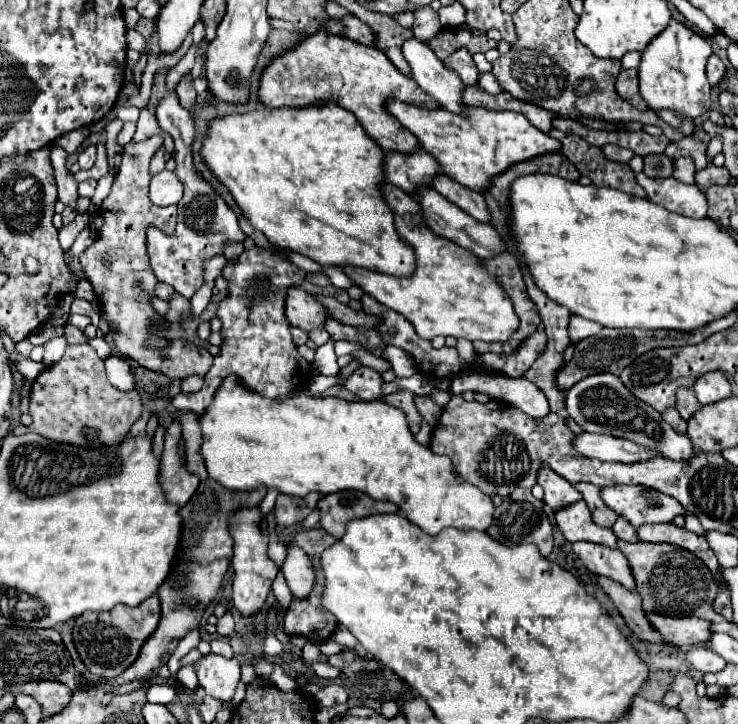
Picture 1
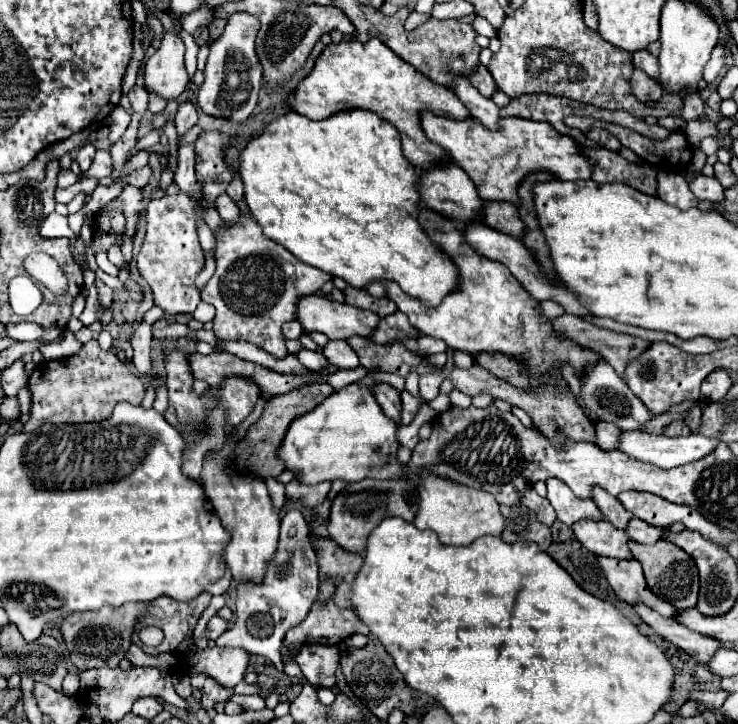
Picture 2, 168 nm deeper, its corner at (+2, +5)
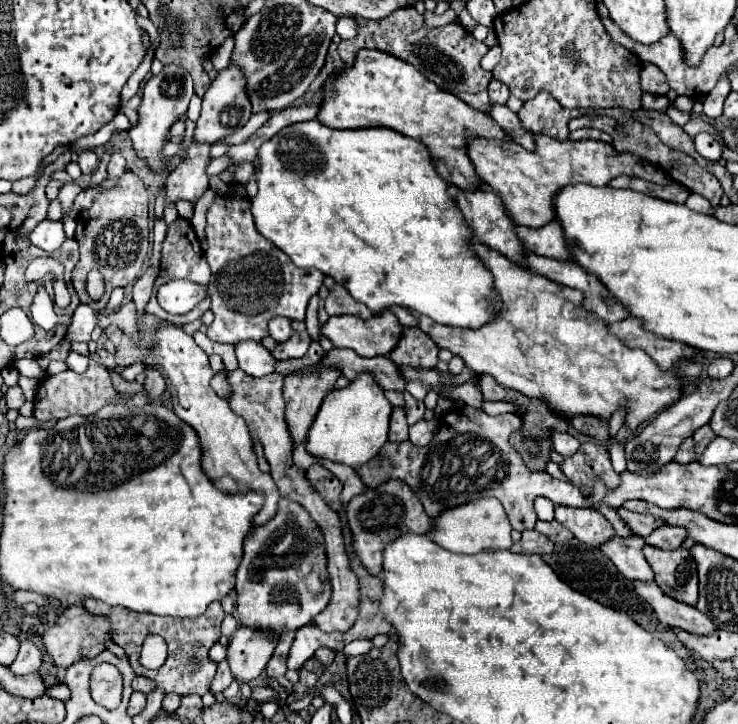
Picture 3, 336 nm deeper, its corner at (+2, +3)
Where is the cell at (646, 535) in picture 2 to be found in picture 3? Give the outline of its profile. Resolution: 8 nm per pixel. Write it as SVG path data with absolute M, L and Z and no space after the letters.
M662 526L662 528L656 528L650 536L646 536L644 540L650 544L650 546L656 546L656 548L664 548L664 550L674 550L682 544L682 540L686 538L686 530L684 528L676 528L676 526Z

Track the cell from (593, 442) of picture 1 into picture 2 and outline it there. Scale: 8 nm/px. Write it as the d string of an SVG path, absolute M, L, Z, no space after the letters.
M640 430L620 434L620 450L624 454L662 468L696 462L712 454L716 446L716 438L708 438L702 434L690 434L686 438L670 438L664 434L660 434L658 438L650 438L650 434L642 434Z

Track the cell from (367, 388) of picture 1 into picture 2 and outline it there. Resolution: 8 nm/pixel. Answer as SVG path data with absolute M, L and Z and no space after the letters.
M378 384L378 386L372 388L372 390L374 390L374 394L376 394L376 398L378 398L378 404L382 406L384 414L386 414L392 422L400 424L400 412L402 412L400 392L394 390L390 384Z

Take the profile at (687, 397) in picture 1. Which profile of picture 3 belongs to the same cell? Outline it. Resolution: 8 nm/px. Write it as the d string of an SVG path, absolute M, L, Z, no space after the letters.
M706 424L702 428L698 428L698 432L694 432L694 442L696 442L696 456L702 454L702 450L708 446L708 442L714 438L712 428Z

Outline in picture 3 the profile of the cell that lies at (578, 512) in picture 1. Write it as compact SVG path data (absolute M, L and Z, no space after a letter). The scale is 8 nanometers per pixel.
M612 536L600 550L614 562L622 576L630 580L652 580L652 570L642 554L644 544L640 536Z

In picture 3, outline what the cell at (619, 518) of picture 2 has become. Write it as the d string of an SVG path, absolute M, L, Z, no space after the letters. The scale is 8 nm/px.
M616 508L616 512L618 512L618 516L626 522L626 526L628 526L634 534L638 534L638 536L642 536L642 538L646 538L654 528L662 526L662 520L658 520L658 518L654 518L654 516L636 514L636 512L630 512L630 510L626 510L626 508Z

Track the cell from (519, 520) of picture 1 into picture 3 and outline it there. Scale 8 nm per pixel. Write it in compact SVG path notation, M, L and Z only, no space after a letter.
M526 530L522 532L522 538L518 544L514 544L518 548L518 552L526 552L526 554L548 554L554 550L554 542L550 538L546 538L544 534L536 532L536 530Z

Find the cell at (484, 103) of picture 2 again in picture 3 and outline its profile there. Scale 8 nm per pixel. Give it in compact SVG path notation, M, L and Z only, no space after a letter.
M490 104L490 110L488 110L488 116L494 118L494 122L498 126L502 126L502 130L506 132L506 136L510 140L514 140L516 144L524 146L524 148L530 148L534 150L534 140L532 140L532 132L524 130L518 122L518 116L514 112L510 112L506 106L502 104Z

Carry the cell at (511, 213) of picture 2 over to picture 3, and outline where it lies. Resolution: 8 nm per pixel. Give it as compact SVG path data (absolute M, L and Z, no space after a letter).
M554 220L542 228L526 228L516 224L516 234L520 244L534 254L558 260L570 260L570 248L564 240L560 224L554 224Z

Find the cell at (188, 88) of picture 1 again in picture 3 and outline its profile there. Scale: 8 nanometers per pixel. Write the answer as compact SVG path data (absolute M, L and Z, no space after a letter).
M192 138L190 146L186 148L186 158L168 174L166 180L166 202L176 202L178 198L196 202L208 190L206 166L210 162L210 146L198 144Z

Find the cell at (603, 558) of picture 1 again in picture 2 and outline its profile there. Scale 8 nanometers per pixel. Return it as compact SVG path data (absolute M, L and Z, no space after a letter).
M602 556L600 566L602 566L602 572L606 574L606 580L610 582L610 586L618 594L618 598L622 598L624 602L644 604L644 606L656 610L658 614L662 614L664 618L676 618L680 614L680 610L676 606L672 606L670 602L664 602L648 588L644 574L642 574L642 566L636 560L622 562L616 558Z

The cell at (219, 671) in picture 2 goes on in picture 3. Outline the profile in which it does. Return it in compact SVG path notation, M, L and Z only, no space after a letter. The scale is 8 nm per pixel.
M238 628L228 644L228 654L226 654L226 662L230 664L230 672L236 680L240 682L250 682L254 678L260 676L260 672L264 670L266 662L270 660L274 646L278 642L278 636L274 634L264 634L264 632L254 632L252 628Z

